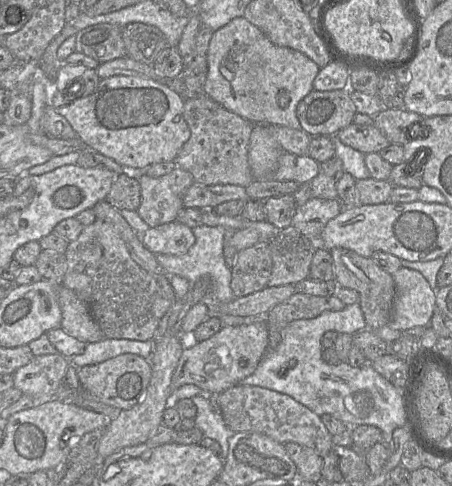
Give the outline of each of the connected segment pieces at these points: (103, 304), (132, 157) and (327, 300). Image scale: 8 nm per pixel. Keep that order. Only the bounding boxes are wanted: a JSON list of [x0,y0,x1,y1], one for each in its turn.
[[60,219,176,341],[54,76,191,178],[265,292,346,349]]

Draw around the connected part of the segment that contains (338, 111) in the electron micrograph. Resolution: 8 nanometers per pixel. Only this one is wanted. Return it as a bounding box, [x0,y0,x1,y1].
[298,90,356,136]

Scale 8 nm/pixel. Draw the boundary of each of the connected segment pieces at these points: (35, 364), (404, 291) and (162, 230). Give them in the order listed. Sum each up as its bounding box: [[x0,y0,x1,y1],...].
[[12,354,69,401],[388,267,436,331],[140,221,195,255]]

